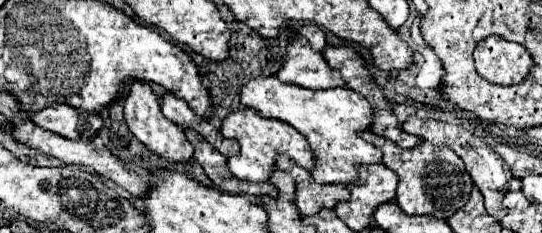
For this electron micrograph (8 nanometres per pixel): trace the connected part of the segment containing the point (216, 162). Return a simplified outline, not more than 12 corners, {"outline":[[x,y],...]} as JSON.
{"outline":[[203,140],[193,158],[215,188],[231,194],[277,196],[269,182],[245,182],[227,158]]}

